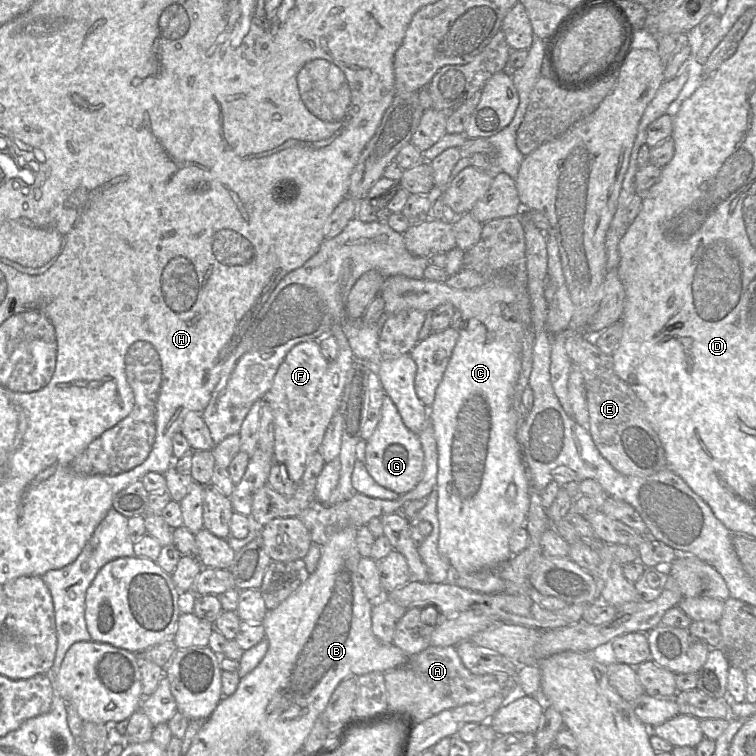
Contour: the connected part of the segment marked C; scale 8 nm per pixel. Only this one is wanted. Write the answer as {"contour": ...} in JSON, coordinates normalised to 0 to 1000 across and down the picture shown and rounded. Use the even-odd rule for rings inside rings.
{"contour":[[[521,364],[509,368],[503,390],[509,399],[508,413],[512,417],[540,409],[573,413],[590,401],[610,413],[612,426],[604,454],[577,515],[574,532],[567,538],[567,556],[578,585],[579,728],[607,759],[653,751],[677,737],[673,714],[684,700],[694,697],[702,664],[700,630],[685,583],[685,569],[694,542],[688,534],[688,524],[684,525],[690,447],[704,430],[698,386],[683,386],[672,376],[601,382],[589,373]],[[675,640],[683,643],[679,663],[671,663],[668,657]]]}

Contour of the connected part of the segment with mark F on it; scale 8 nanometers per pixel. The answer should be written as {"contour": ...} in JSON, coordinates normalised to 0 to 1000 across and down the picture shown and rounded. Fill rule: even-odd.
{"contour":[[[442,429],[435,442],[443,446],[447,455],[447,471],[442,478],[435,479],[429,474],[422,451],[405,451],[389,458],[369,484],[360,511],[349,525],[362,549],[362,608],[378,616],[382,632],[392,640],[398,640],[406,610],[421,597],[434,562],[450,537],[459,493],[468,474],[451,429]]]}

